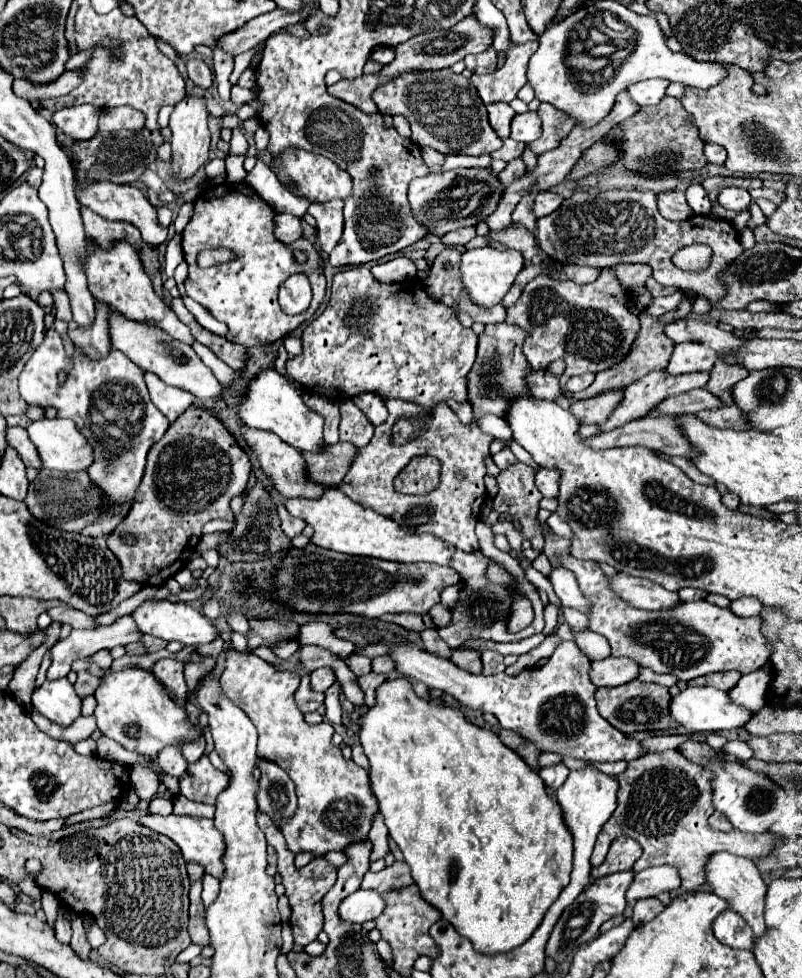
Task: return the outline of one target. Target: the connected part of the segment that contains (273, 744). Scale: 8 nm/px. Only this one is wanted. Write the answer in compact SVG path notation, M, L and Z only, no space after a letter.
M227 650L227 666L221 674L221 690L223 694L233 700L255 724L259 732L259 746L257 746L257 756L275 762L281 766L289 778L295 782L295 792L299 798L295 816L291 820L279 822L277 828L287 840L287 846L293 854L299 852L311 852L313 856L325 856L331 850L341 850L347 848L347 844L355 844L359 840L369 838L371 824L379 812L377 800L369 788L369 774L357 766L353 760L345 760L341 756L341 750L331 744L333 736L333 726L309 726L303 720L303 712L295 704L295 692L301 684L301 678L297 672L281 670L259 656L253 654L241 654L237 650Z

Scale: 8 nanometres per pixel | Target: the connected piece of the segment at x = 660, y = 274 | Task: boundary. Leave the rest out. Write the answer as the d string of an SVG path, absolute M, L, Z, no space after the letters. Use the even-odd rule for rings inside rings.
M609 190L609 192L575 192L571 198L567 198L561 208L557 208L553 214L547 214L543 218L537 220L537 232L535 232L535 238L537 238L537 248L543 252L543 256L555 260L555 262L561 262L561 264L577 264L577 266L597 266L597 268L611 268L611 266L617 266L617 264L625 264L625 262L631 262L631 264L647 264L653 268L653 278L663 284L663 286L675 286L675 288L693 288L697 294L703 294L711 300L721 300L725 294L727 294L727 288L723 288L723 282L719 282L719 274L723 268L727 268L727 264L733 264L735 258L741 256L743 248L739 244L739 238L737 238L737 230L733 228L731 222L727 220L713 220L709 216L693 216L689 220L683 220L683 222L671 222L671 220L665 220L659 210L657 210L657 200L655 200L655 192L639 192L639 190ZM695 242L701 242L701 244L707 244L711 246L713 250L713 260L711 260L711 266L705 270L705 272L685 272L685 270L679 270L673 262L671 262L671 256L689 246L689 244L695 244Z

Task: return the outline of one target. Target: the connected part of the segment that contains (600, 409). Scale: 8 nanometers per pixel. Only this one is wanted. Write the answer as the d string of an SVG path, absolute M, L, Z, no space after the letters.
M623 388L617 392L601 392L595 398L577 400L571 404L571 412L581 420L581 424L603 424L607 416L617 408L619 400L623 400Z

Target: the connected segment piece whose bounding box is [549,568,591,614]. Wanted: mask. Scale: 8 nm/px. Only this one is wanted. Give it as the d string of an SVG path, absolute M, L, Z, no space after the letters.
M553 568L549 580L551 580L551 584L555 588L555 594L559 596L559 600L561 600L563 606L575 608L575 610L579 610L583 614L591 612L591 602L583 594L579 594L577 580L575 580L575 576L569 570L565 570L565 568Z

